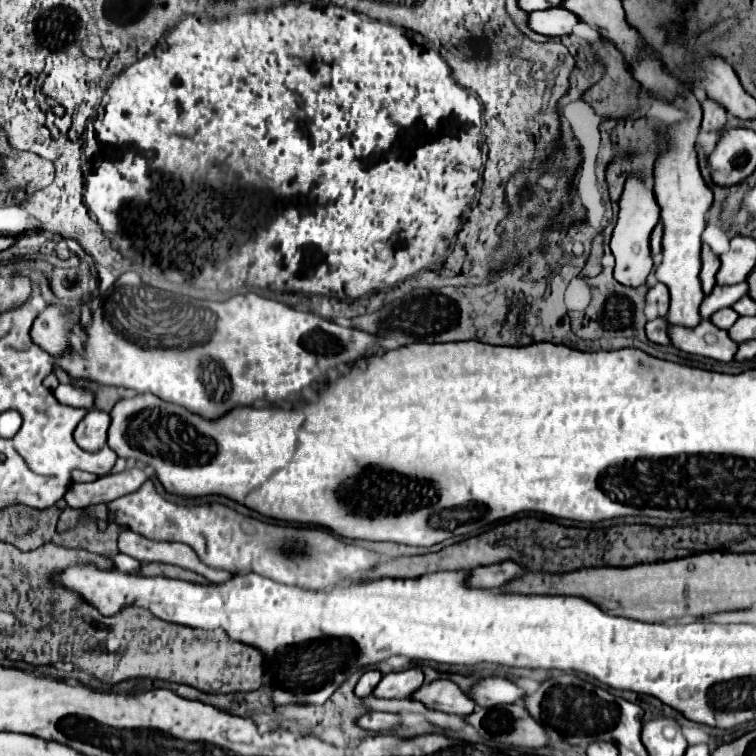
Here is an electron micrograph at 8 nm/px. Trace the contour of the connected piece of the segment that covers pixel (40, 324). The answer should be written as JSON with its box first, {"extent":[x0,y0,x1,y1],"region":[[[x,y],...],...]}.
{"extent":[30,304,70,356],"region":[[[50,304],[46,306],[34,320],[30,328],[30,338],[48,354],[60,356],[70,348],[68,336],[66,336],[66,318],[62,312],[66,310],[64,304]]]}

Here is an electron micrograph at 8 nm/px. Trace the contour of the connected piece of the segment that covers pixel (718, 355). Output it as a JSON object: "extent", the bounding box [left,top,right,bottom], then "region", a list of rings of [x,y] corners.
{"extent":[668,320,736,362],"region":[[[702,320],[694,328],[686,326],[668,326],[670,342],[688,354],[700,354],[706,358],[714,358],[720,362],[734,360],[736,354],[736,342],[732,342],[726,330],[716,328],[710,320]]]}

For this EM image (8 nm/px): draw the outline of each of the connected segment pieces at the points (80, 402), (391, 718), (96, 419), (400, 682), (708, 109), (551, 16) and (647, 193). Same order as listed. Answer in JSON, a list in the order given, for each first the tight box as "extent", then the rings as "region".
[{"extent":[54,384,92,410],"region":[[[60,384],[56,390],[54,390],[54,396],[60,404],[64,406],[72,406],[72,408],[86,408],[90,410],[92,408],[92,392],[88,390],[82,390],[82,388],[76,388],[72,384]]]},{"extent":[356,712,400,732],"region":[[[366,712],[356,720],[360,728],[370,730],[370,732],[388,732],[396,728],[398,722],[400,722],[400,716],[390,714],[390,712]]]},{"extent":[74,410,110,452],"region":[[[90,410],[86,418],[78,424],[74,440],[82,450],[98,452],[106,444],[106,430],[110,426],[110,416],[106,412]]]},{"extent":[374,668,424,698],"region":[[[408,668],[404,672],[386,674],[374,690],[376,698],[410,698],[410,692],[420,688],[424,674],[420,668]]]},{"extent":[702,100,726,132],"region":[[[704,100],[702,102],[702,110],[704,110],[704,118],[702,118],[702,130],[704,132],[720,132],[726,124],[726,114],[724,114],[724,108],[720,108],[714,100]]]},{"extent":[528,8,578,36],"region":[[[548,8],[542,12],[530,12],[528,14],[528,26],[536,34],[542,36],[566,36],[572,34],[574,24],[578,24],[578,18],[572,16],[572,12],[564,8]]]},{"extent":[610,176,660,288],"region":[[[630,176],[624,186],[624,194],[620,200],[620,214],[618,224],[614,228],[610,248],[616,258],[614,278],[630,288],[644,286],[644,280],[652,272],[652,258],[650,258],[650,232],[660,220],[660,206],[654,200],[654,192],[646,188],[646,184],[638,176]]]}]

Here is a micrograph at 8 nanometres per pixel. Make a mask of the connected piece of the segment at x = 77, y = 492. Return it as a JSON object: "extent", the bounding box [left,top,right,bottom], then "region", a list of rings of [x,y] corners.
{"extent":[64,468,146,510],"region":[[[134,468],[128,472],[102,476],[88,484],[72,484],[64,498],[70,508],[82,510],[92,504],[102,504],[102,502],[108,504],[120,496],[126,496],[136,488],[140,488],[144,480],[146,480],[146,474],[140,468]]]}

